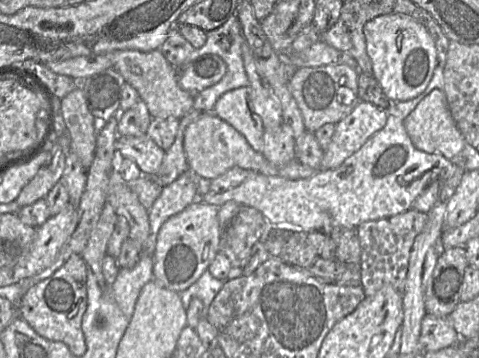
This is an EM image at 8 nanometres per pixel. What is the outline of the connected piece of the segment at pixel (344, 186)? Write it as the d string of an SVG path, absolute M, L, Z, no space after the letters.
M389 114L385 126L336 168L319 170L309 178L298 180L252 173L236 187L221 193L209 191L199 196L198 199L216 206L221 206L228 201L235 201L240 205L257 209L271 224L271 227L296 231L321 231L329 235L329 232L337 226L356 229L363 222L387 218L409 210L415 199L425 191L431 182L448 179L456 171L456 166L441 154L427 153L417 149L406 132L403 120Z

